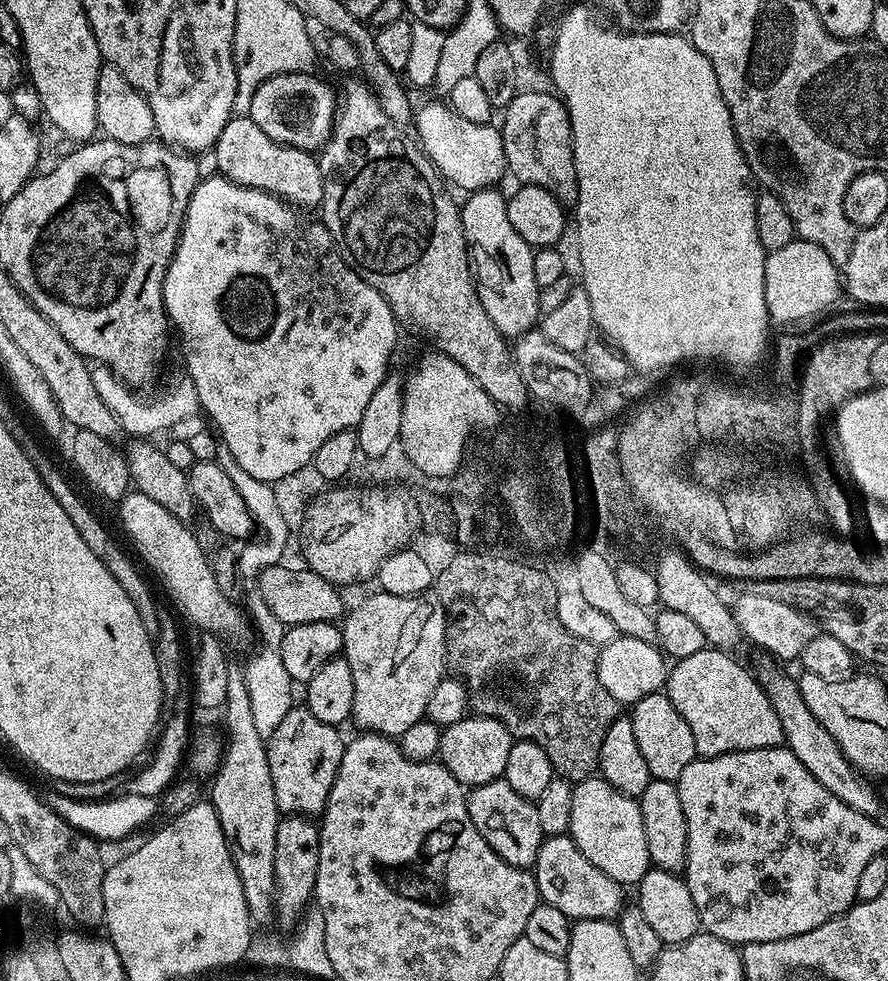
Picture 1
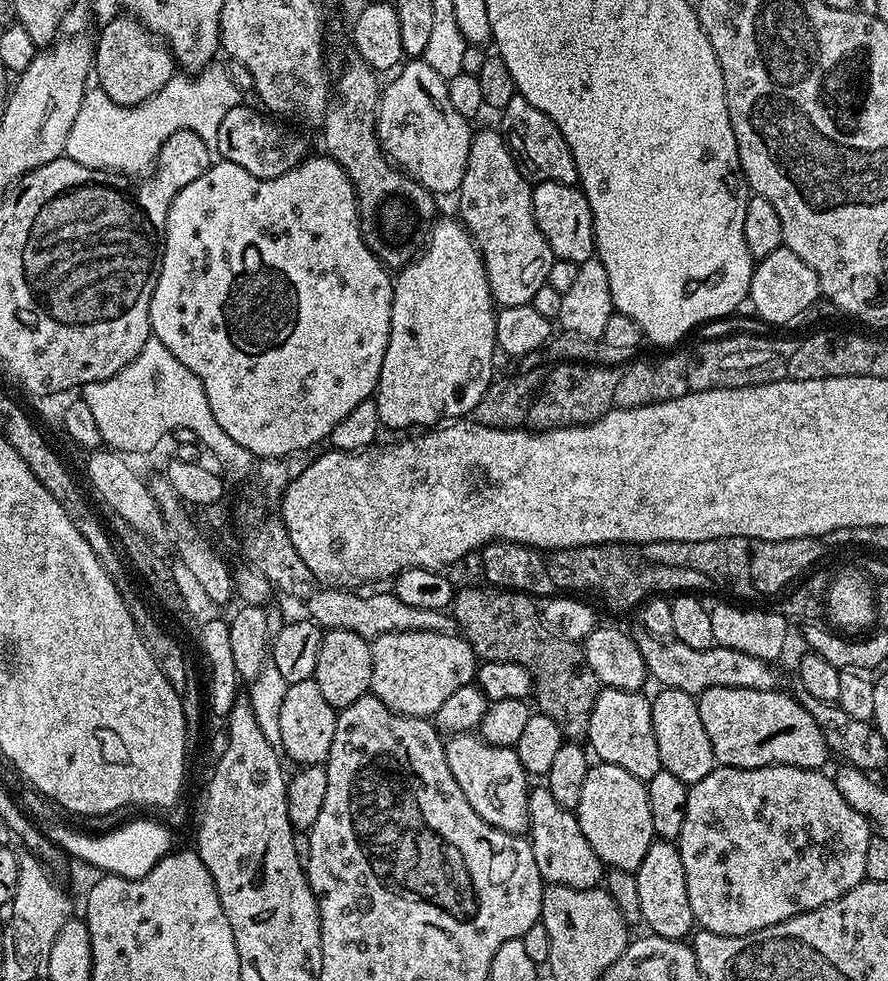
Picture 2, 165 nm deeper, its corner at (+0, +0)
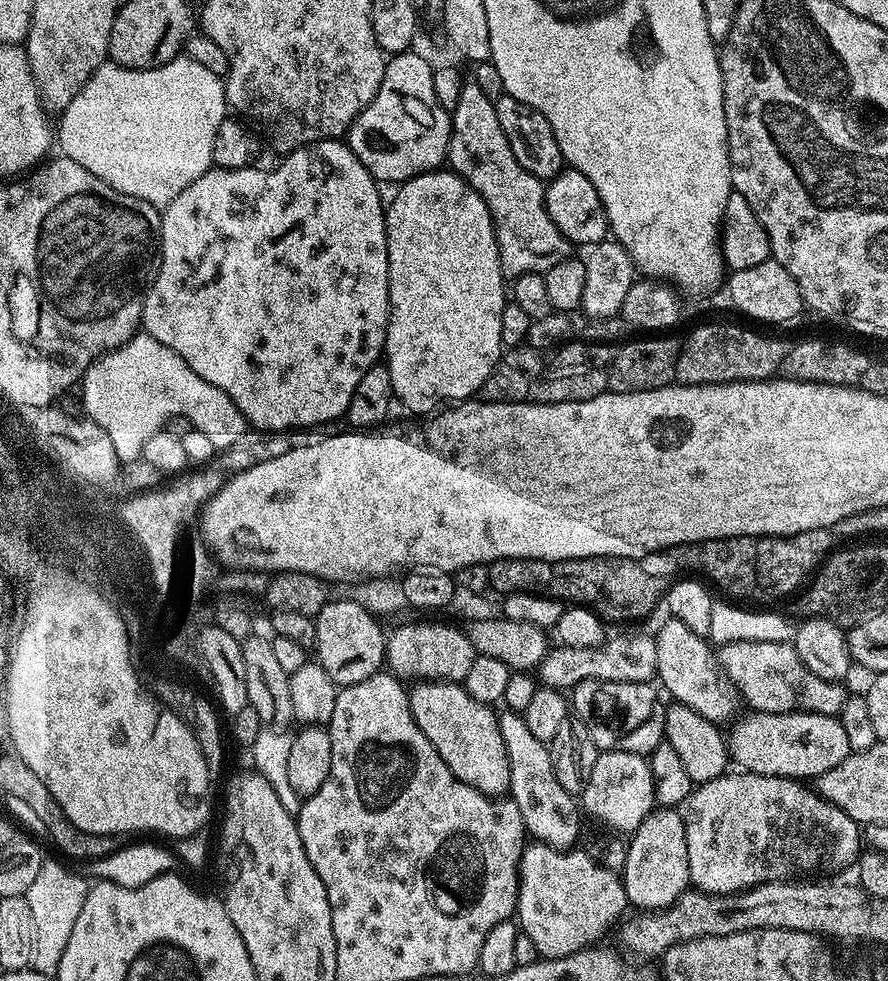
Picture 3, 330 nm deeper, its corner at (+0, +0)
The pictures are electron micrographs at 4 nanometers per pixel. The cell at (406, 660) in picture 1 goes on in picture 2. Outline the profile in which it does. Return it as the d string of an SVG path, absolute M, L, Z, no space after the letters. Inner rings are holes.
M390 632L382 634L371 641L372 645L372 686L371 695L376 696L382 701L386 707L392 712L400 712L404 716L423 716L425 718L435 717L438 706L442 706L442 702L446 702L446 698L450 698L450 694L454 694L462 686L473 683L476 679L476 670L478 667L478 657L472 650L471 644L464 639L463 635L453 634L452 632Z

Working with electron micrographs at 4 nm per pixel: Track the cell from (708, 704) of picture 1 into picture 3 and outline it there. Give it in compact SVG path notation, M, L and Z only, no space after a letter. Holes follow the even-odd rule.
M749 711L747 715L741 715L726 732L731 763L745 772L808 782L826 774L826 770L834 770L834 766L838 766L838 762L846 759L850 752L850 742L846 738L846 730L842 730L839 716L813 712L770 714L754 711Z

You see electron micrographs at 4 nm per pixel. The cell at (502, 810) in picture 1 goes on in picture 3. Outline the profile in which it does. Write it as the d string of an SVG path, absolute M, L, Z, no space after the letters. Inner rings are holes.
M426 680L411 685L408 701L418 722L418 730L430 738L442 762L462 782L488 796L503 797L510 786L510 758L502 742L500 717L491 707L478 702L464 689L463 683L450 680Z

